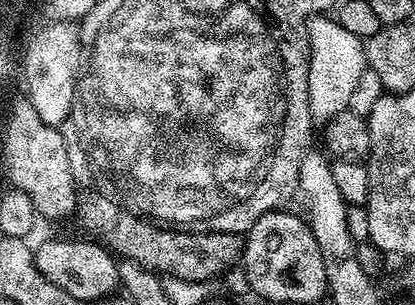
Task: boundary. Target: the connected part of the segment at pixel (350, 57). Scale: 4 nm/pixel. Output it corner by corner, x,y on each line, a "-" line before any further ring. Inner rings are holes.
315,16
306,23
306,35
310,45
310,67
308,68
308,108
314,124
325,124
337,114
351,109
350,101
362,82
362,73
368,70
368,55
363,39
352,36
333,17

